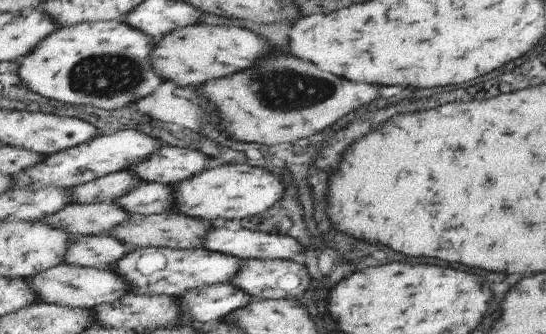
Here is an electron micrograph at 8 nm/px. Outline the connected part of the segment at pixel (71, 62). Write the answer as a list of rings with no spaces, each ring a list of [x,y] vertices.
[[[120,21],[78,23],[72,26],[65,26],[56,29],[49,37],[46,37],[32,53],[22,57],[19,75],[22,82],[26,84],[30,90],[34,90],[34,92],[42,95],[43,97],[58,100],[60,102],[66,102],[66,104],[91,104],[96,108],[116,110],[116,108],[122,108],[122,106],[132,106],[132,104],[135,104],[138,99],[148,96],[150,92],[154,92],[163,81],[166,81],[153,69],[151,58],[154,48],[156,48],[156,40],[154,40],[153,36],[150,36],[137,28],[131,27],[128,23]]]

